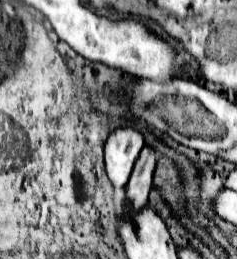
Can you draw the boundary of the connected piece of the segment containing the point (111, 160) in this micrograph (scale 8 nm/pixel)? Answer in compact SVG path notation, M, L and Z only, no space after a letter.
M115 129L105 143L105 171L115 189L123 189L143 149L143 137L135 129Z

